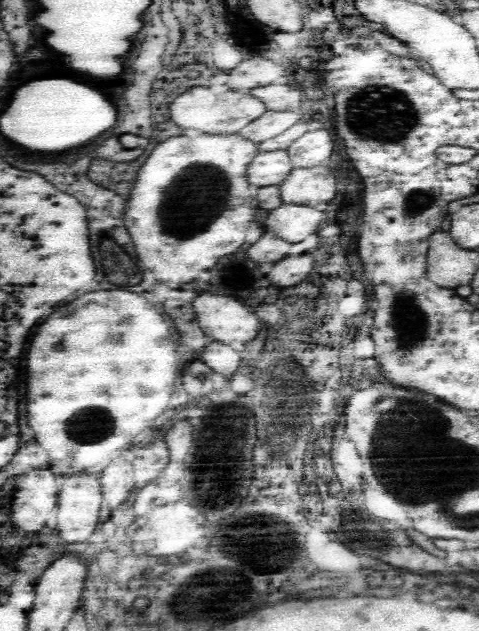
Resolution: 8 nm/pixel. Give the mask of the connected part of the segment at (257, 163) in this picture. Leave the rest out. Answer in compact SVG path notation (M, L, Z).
M274 150L258 154L248 166L248 182L256 188L280 186L292 172L288 150Z

